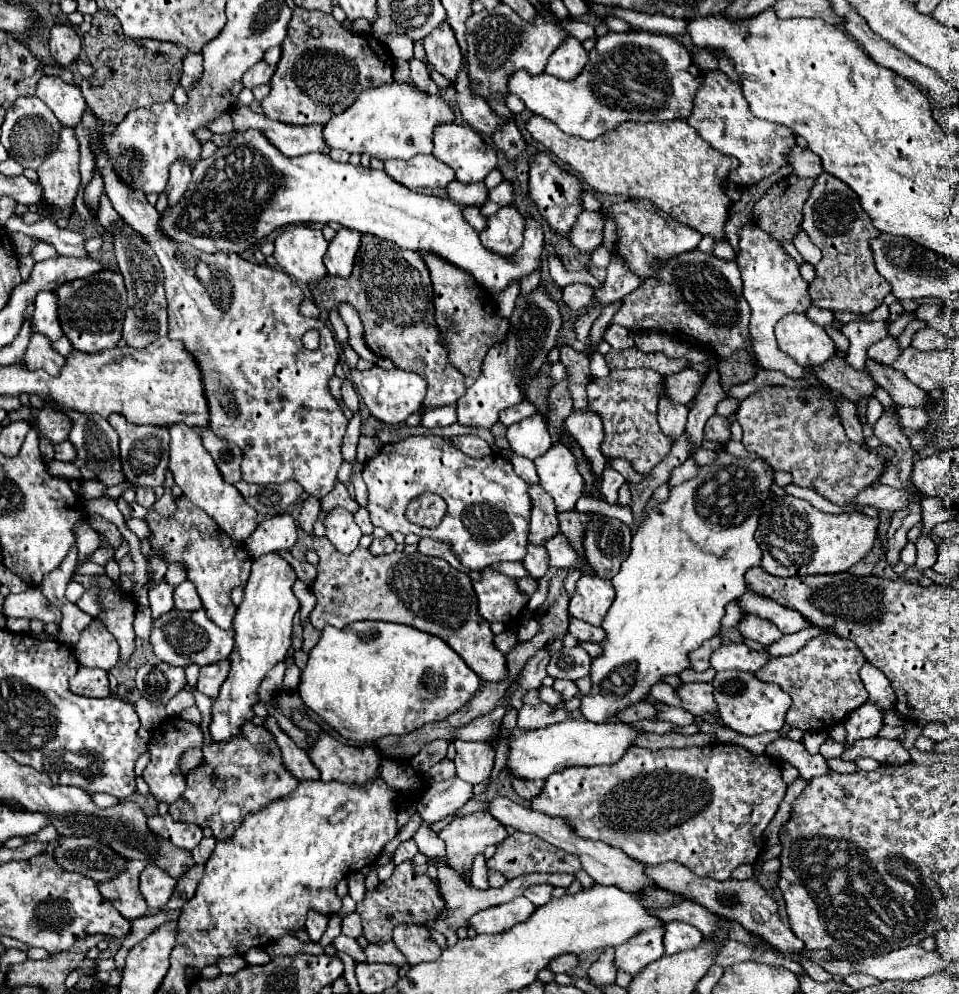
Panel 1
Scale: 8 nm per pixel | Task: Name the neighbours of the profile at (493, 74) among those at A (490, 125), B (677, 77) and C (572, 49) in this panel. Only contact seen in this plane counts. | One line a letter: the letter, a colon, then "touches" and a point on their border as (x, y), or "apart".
A: touches (469, 88)
B: touches (525, 71)
C: touches (553, 51)

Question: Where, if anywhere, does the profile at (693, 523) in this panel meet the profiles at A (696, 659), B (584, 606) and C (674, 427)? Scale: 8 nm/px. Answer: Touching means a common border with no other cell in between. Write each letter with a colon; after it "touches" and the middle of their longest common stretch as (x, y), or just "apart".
A: touches (697, 648)
B: touches (611, 602)
C: apart

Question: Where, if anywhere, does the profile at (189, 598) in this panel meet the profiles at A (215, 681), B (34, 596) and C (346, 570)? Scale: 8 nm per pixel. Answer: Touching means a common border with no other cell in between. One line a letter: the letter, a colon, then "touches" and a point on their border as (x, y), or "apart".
A: apart
B: apart
C: apart

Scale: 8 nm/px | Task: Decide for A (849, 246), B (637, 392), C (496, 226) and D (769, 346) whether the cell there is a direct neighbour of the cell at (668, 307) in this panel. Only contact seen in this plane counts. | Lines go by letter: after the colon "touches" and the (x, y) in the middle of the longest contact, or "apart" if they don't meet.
A: apart
B: apart
C: apart
D: touches (750, 310)

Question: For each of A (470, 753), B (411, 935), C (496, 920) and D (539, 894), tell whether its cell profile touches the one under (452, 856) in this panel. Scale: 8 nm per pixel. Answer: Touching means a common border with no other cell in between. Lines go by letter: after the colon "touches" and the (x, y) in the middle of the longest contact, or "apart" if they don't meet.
A: apart
B: apart
C: apart
D: apart

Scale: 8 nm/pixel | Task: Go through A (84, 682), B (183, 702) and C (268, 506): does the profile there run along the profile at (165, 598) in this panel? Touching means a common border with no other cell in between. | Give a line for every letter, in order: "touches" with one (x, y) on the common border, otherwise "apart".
A: apart
B: apart
C: apart

